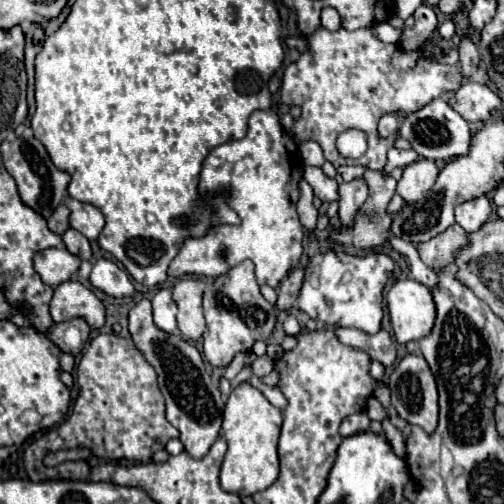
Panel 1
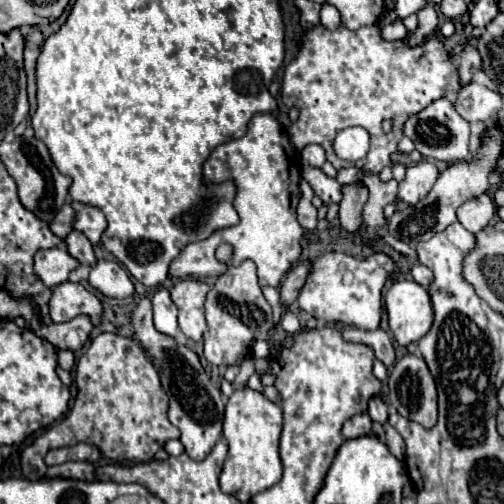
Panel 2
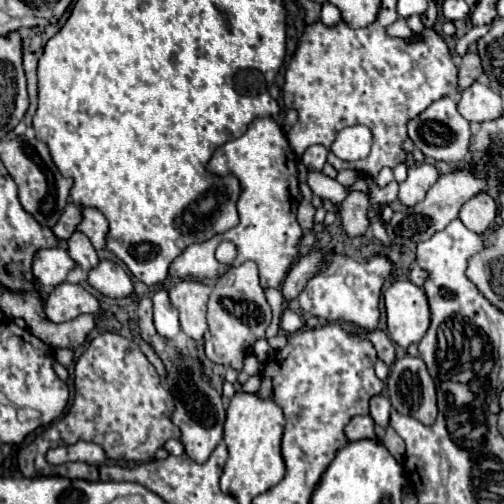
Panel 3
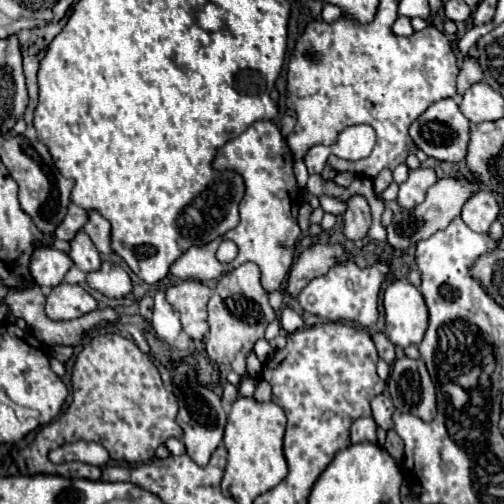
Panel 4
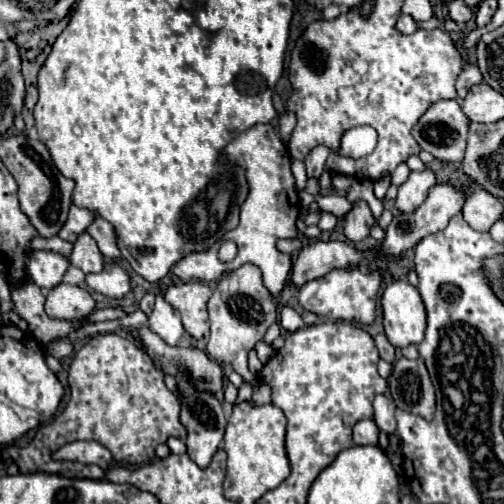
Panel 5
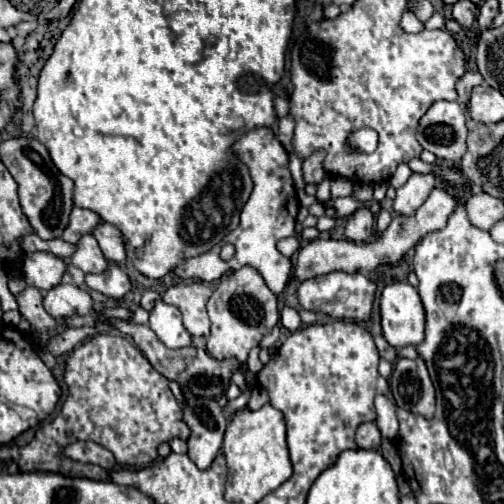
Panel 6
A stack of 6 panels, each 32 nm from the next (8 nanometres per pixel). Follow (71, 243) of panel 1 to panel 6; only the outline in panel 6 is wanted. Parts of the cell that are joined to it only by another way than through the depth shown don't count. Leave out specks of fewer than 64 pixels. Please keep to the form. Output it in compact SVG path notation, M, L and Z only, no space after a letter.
M86 234L78 240L76 252L72 256L72 266L80 268L82 272L104 272L104 268L108 266L106 258L102 256L98 242L94 236Z

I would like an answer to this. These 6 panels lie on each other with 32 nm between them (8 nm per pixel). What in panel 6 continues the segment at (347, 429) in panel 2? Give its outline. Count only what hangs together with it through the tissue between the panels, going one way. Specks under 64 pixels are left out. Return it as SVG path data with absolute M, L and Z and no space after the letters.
M364 422L356 428L356 444L360 448L380 448L380 430L374 422Z

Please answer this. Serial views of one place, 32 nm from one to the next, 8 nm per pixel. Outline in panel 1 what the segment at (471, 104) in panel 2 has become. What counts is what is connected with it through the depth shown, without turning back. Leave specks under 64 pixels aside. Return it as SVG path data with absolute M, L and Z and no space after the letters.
M466 80L448 100L450 108L456 110L466 122L480 122L490 116L492 108L500 108L500 98L484 84Z

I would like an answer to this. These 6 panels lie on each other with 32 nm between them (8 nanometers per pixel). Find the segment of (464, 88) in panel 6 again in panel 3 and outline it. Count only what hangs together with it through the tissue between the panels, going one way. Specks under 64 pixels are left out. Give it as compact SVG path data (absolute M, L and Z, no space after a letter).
M466 52L460 60L460 74L458 74L458 86L460 90L468 88L476 76L482 74L482 64L480 64L480 56L476 52Z

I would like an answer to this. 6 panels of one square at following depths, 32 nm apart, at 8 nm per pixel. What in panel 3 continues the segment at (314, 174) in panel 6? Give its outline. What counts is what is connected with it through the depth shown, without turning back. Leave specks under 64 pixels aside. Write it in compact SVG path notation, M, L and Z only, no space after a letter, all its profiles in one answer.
M310 146L304 154L302 154L302 162L306 164L306 168L310 170L322 170L324 162L326 162L326 154L328 150L324 146Z

